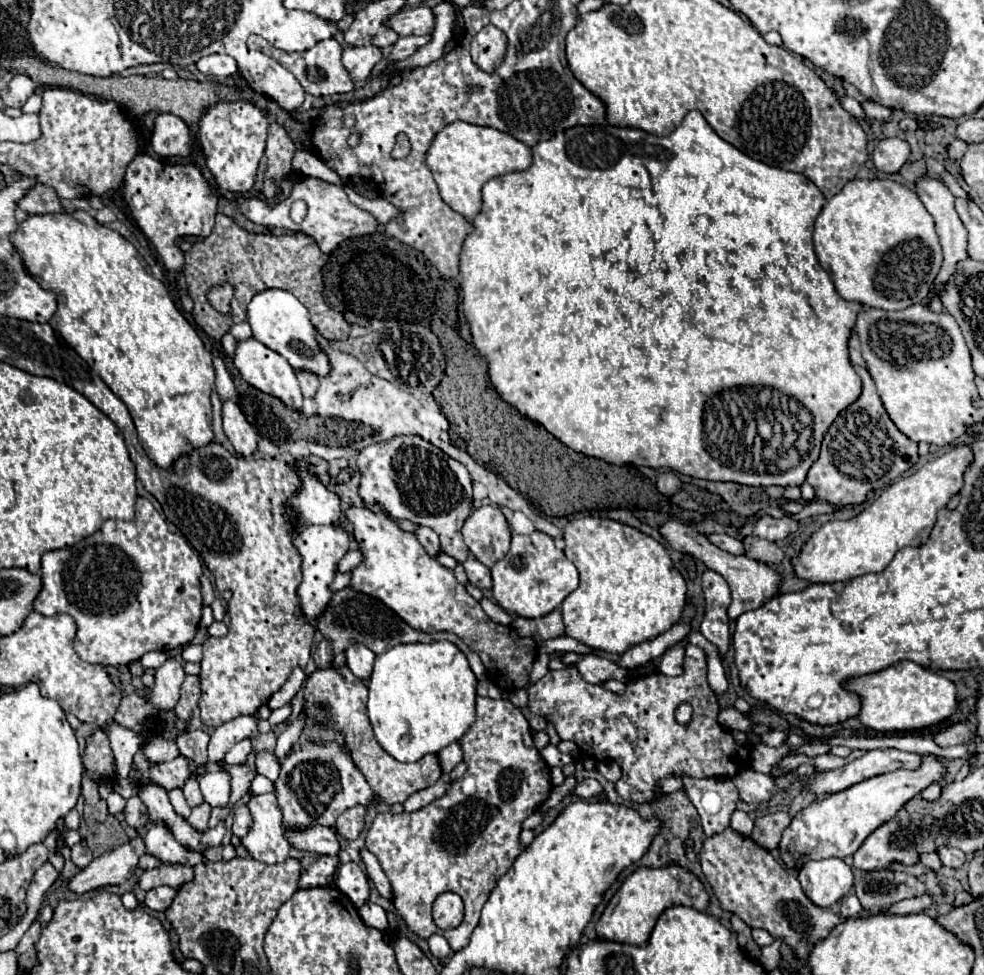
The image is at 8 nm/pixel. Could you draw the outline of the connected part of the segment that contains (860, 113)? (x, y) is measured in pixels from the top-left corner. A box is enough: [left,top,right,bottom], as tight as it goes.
[841,96,869,120]

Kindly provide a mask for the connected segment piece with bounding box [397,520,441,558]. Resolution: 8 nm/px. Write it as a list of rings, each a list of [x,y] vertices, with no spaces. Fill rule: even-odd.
[[[397,520],[397,524],[399,524],[403,530],[417,532],[419,542],[421,542],[421,546],[427,550],[427,554],[429,554],[429,556],[433,556],[433,558],[435,558],[435,556],[441,552],[441,546],[439,546],[439,536],[437,536],[437,534],[435,534],[431,528],[415,526],[415,524],[407,522],[407,520]]]

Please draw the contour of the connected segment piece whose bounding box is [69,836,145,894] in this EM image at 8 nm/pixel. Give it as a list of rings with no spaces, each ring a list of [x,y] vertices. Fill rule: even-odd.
[[[141,836],[121,844],[115,850],[109,850],[107,854],[95,858],[85,870],[81,870],[69,884],[69,888],[73,892],[89,892],[101,886],[109,886],[109,884],[123,884],[127,882],[137,864],[139,858],[145,854],[145,842]]]

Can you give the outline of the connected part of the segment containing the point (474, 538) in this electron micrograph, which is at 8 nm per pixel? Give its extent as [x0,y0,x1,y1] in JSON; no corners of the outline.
[463,506,511,568]

